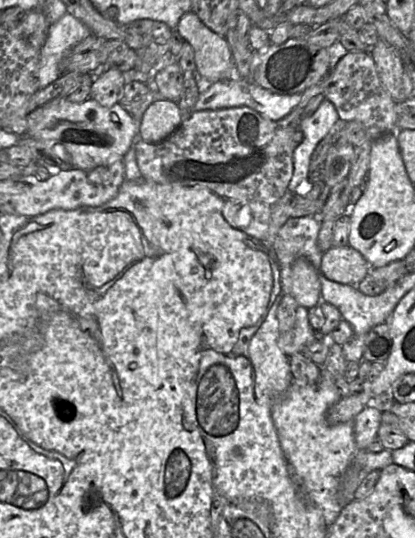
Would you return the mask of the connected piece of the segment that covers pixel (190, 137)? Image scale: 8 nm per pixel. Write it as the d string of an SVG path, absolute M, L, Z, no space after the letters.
M324 79L302 93L299 104L284 118L273 121L246 107L192 111L180 126L165 140L148 143L138 139L135 154L142 179L160 185L206 188L224 199L241 202L260 202L272 206L287 191L293 175L293 153L297 146L293 135L301 122L312 115L325 99Z

